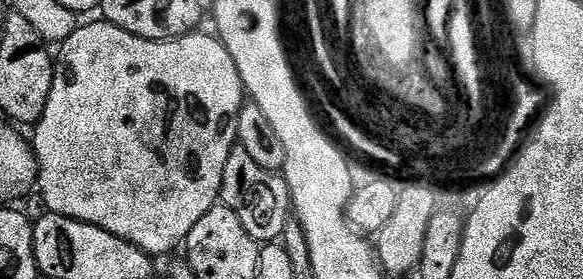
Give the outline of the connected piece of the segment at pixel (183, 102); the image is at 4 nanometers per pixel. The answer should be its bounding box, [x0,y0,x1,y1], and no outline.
[32,23,244,258]

